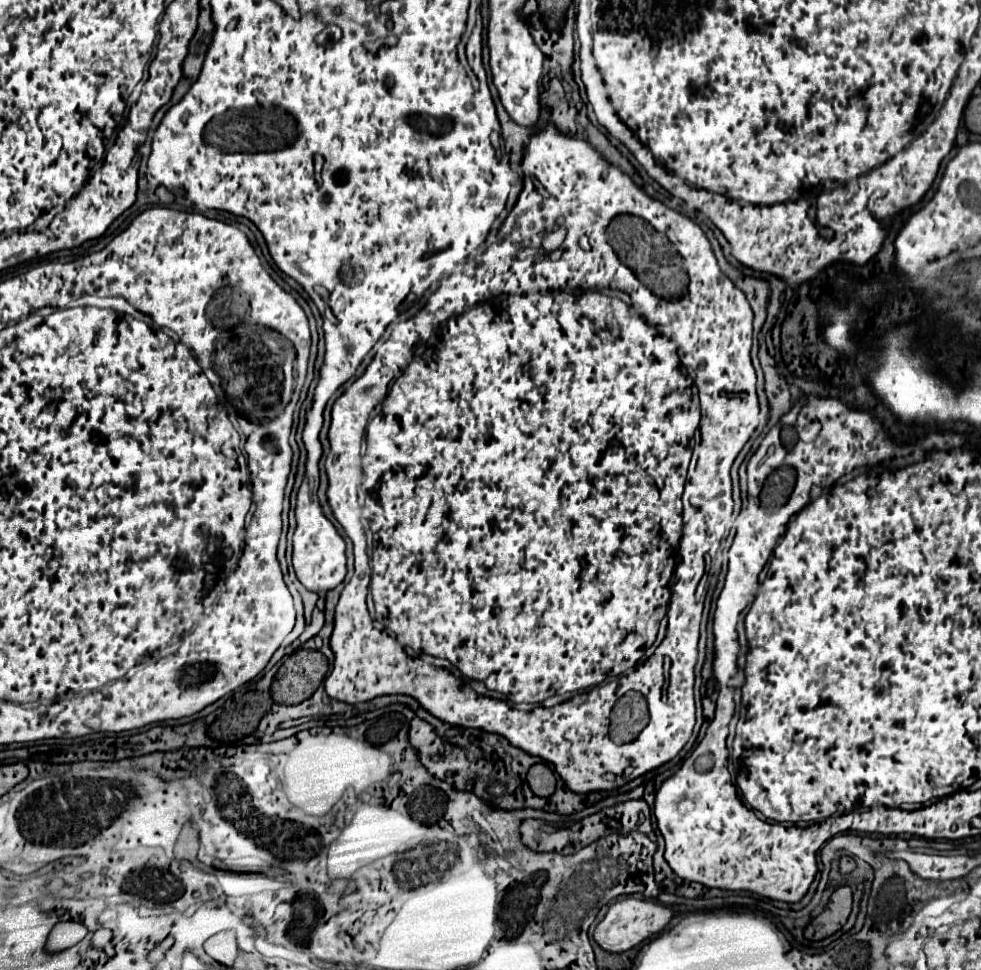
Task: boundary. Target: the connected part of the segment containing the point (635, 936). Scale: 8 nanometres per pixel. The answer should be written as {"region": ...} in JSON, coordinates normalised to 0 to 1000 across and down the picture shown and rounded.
{"region":[[[635,926],[635,928],[629,928],[627,932],[623,932],[617,946],[609,953],[604,967],[619,981],[637,981],[637,979],[643,979],[645,975],[653,973],[655,969],[664,967],[666,963],[674,961],[684,951],[684,946],[686,946],[686,938],[676,932],[657,930],[657,928],[649,928],[649,926]]]}

